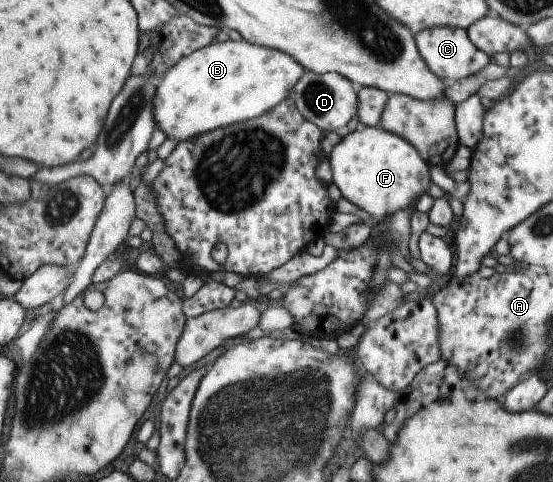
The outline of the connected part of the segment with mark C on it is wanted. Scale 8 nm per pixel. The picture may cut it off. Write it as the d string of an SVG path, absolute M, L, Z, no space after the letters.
M430 27L422 29L413 35L413 40L422 57L428 71L432 75L437 75L447 82L458 81L469 75L474 75L482 71L486 64L492 61L489 55L476 49L473 43L470 43L466 30L460 27Z

